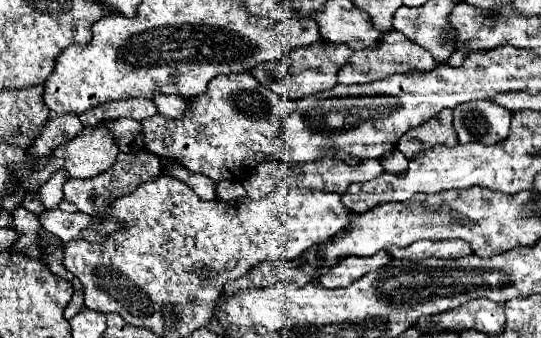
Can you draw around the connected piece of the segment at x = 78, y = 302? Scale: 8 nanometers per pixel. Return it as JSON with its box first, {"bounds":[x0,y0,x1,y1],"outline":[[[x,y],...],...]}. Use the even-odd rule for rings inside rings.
{"bounds":[65,280,83,320],"outline":[[[75,280],[73,282],[73,298],[69,300],[67,308],[65,308],[65,320],[71,320],[77,312],[81,312],[83,308],[83,288],[81,288],[81,282]]]}

